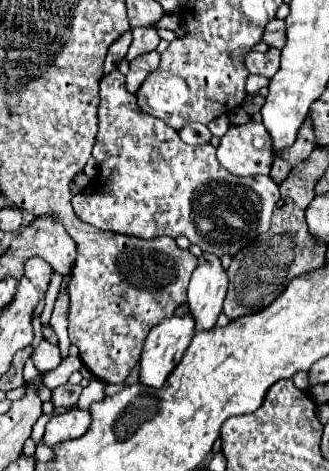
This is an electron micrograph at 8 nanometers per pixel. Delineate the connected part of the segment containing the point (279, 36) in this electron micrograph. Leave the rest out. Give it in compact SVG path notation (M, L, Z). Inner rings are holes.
M270 20L270 24L266 24L266 32L264 32L264 38L262 38L264 44L268 44L270 48L282 48L286 44L286 24L284 20Z

